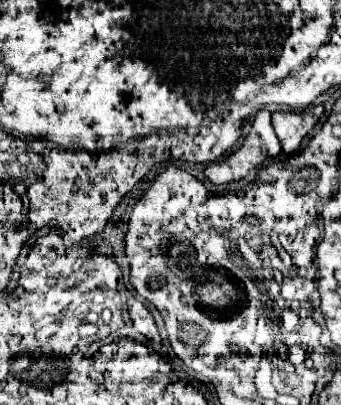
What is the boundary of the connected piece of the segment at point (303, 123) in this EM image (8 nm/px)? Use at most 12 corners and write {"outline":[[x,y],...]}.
{"outline":[[273,112],[285,154],[297,152],[319,114]]}

